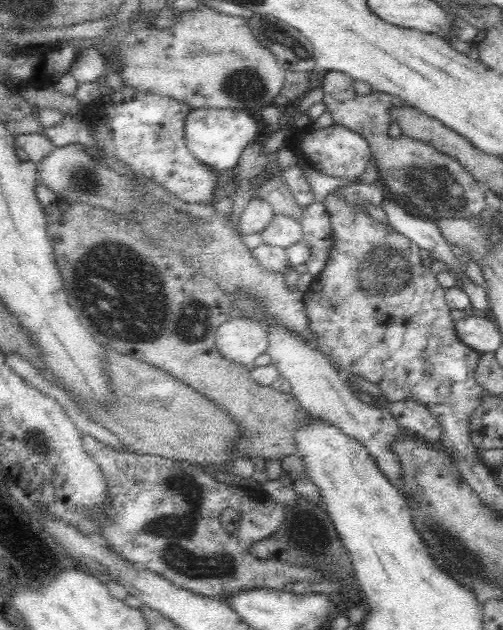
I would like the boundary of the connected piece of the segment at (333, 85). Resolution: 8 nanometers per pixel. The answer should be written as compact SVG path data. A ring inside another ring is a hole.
M327 72L322 81L323 102L327 111L332 114L334 124L350 129L354 133L368 140L370 144L370 154L374 159L378 171L378 180L387 191L387 195L398 199L402 205L409 207L410 212L418 215L428 216L434 219L458 219L469 217L478 220L480 213L487 209L486 198L484 197L484 187L477 179L459 162L448 155L440 153L431 145L412 139L404 134L392 138L388 136L390 125L390 111L392 107L392 96L387 93L373 91L367 95L360 95L352 86L353 77L342 72Z

